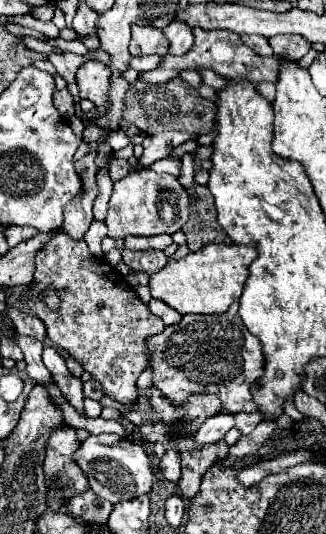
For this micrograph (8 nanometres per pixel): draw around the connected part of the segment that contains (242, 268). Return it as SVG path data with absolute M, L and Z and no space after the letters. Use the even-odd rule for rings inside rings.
M206 245L196 253L188 253L184 259L168 261L162 271L150 275L148 287L154 299L162 299L180 315L226 313L230 303L240 299L244 281L248 277L248 265L254 259L256 249L250 245Z

